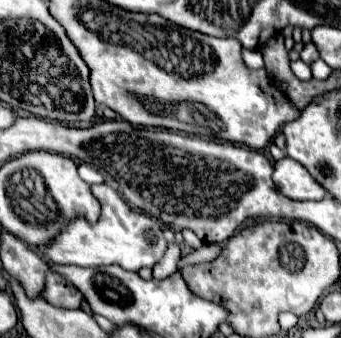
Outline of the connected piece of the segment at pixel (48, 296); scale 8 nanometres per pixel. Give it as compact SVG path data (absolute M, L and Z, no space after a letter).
M53 272L47 274L47 288L43 290L43 298L53 306L71 310L79 310L83 302L83 294L73 284L67 284L67 280L55 276Z

